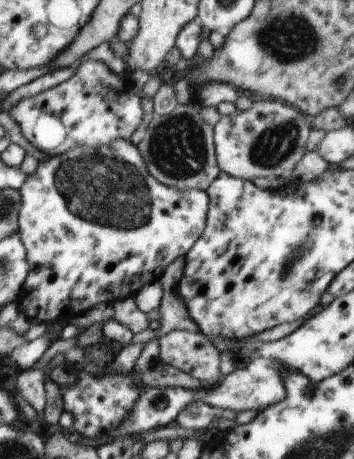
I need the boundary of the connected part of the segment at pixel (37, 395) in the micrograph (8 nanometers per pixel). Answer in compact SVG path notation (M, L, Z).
M34 368L34 370L22 372L18 375L16 384L18 393L27 401L38 414L37 420L44 423L44 408L46 405L46 391L44 379L48 374L44 374L45 368Z

